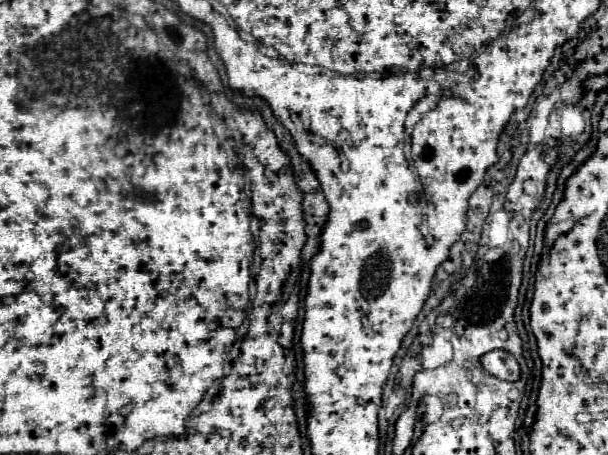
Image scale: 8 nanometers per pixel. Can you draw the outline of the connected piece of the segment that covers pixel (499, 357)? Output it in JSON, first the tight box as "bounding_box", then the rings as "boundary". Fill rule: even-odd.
{"bounding_box":[481,349,519,383],"boundary":[[[497,349],[497,351],[485,353],[485,355],[481,357],[481,365],[483,365],[483,369],[485,369],[489,375],[493,375],[493,377],[497,377],[497,379],[511,381],[511,383],[519,379],[519,363],[517,363],[517,361],[513,359],[513,355],[507,353],[507,351]]]}

